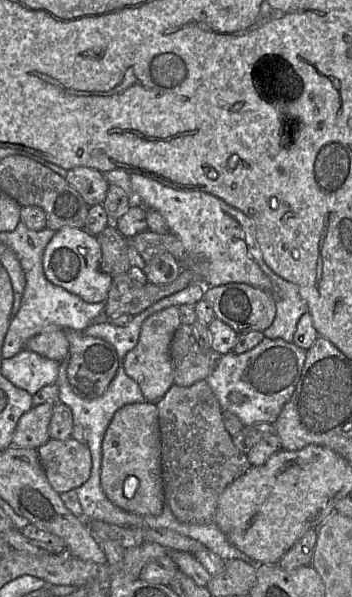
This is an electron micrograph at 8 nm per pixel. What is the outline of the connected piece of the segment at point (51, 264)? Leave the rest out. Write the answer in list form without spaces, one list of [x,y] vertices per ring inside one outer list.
[[[64,226],[57,230],[45,247],[42,265],[45,277],[55,285],[79,296],[88,303],[106,301],[112,276],[100,269],[101,245],[97,236],[85,228]]]

